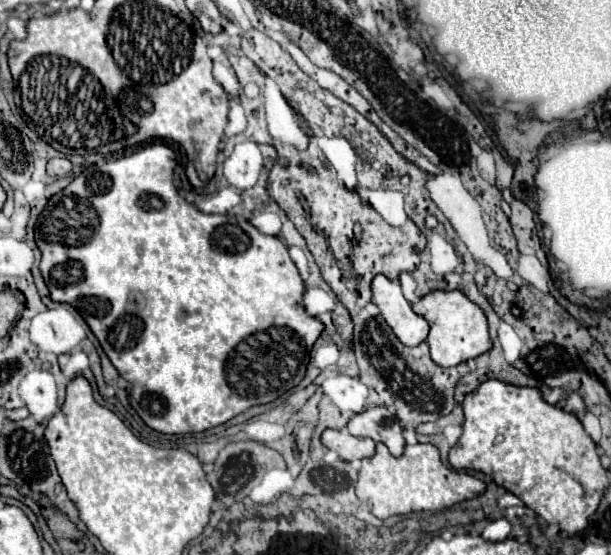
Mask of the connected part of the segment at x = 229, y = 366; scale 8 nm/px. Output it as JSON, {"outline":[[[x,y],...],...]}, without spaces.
{"outline":[[[153,142],[150,145],[141,146],[134,153],[123,155],[121,158],[118,158],[118,160],[106,162],[106,164],[102,164],[102,166],[98,166],[98,164],[88,166],[88,168],[84,168],[84,170],[80,172],[80,176],[76,176],[62,192],[58,192],[58,194],[54,194],[54,196],[50,198],[46,210],[44,210],[44,212],[40,214],[40,218],[38,218],[38,220],[42,220],[42,222],[36,224],[34,236],[36,236],[38,248],[42,250],[40,270],[42,270],[44,280],[48,282],[50,296],[54,298],[54,302],[68,302],[68,304],[72,304],[72,306],[82,314],[82,318],[88,322],[88,326],[92,328],[94,336],[100,340],[100,344],[102,344],[104,350],[106,350],[106,342],[110,342],[110,338],[114,338],[114,334],[110,334],[110,330],[114,330],[114,326],[116,326],[116,362],[112,362],[112,364],[116,366],[116,370],[120,372],[120,376],[130,382],[130,404],[132,404],[132,408],[138,412],[138,416],[140,416],[150,428],[154,428],[154,430],[158,430],[158,432],[164,432],[164,434],[186,434],[186,432],[204,432],[204,430],[208,430],[208,428],[214,428],[214,426],[218,426],[218,424],[224,424],[224,422],[228,422],[230,418],[234,418],[236,414],[244,412],[246,408],[256,406],[256,404],[274,402],[276,398],[284,396],[288,390],[292,390],[294,386],[298,386],[298,384],[302,382],[304,374],[306,374],[306,366],[308,366],[308,362],[310,362],[312,346],[314,346],[314,342],[318,340],[318,336],[322,334],[324,324],[322,324],[320,320],[316,320],[316,318],[312,318],[312,316],[306,314],[306,308],[304,308],[304,304],[302,304],[302,296],[304,296],[306,286],[304,286],[304,280],[302,280],[302,276],[300,276],[296,264],[292,262],[292,258],[290,258],[290,254],[288,254],[288,246],[286,246],[278,236],[266,236],[266,234],[258,232],[258,230],[256,230],[248,220],[244,220],[244,218],[238,218],[238,216],[232,218],[232,216],[228,216],[228,214],[204,214],[204,212],[200,212],[194,204],[186,202],[186,200],[178,194],[178,188],[174,186],[174,168],[176,168],[176,154],[174,154],[172,148],[164,146],[164,143],[162,144],[161,142]]]}

